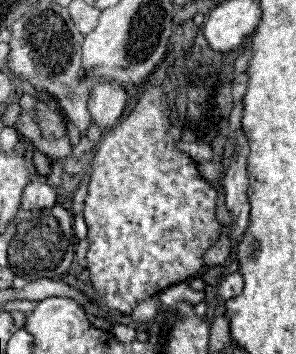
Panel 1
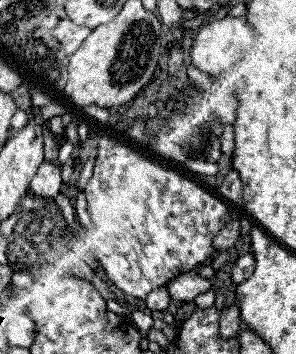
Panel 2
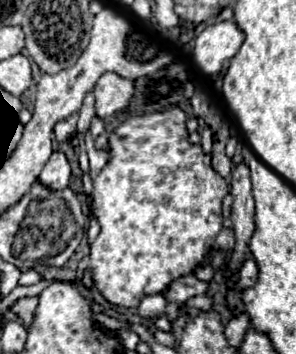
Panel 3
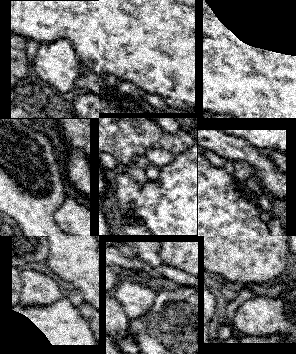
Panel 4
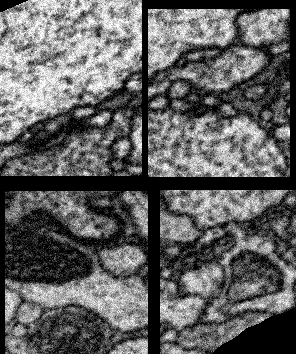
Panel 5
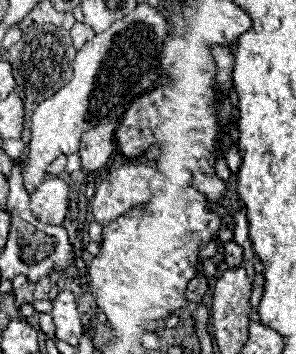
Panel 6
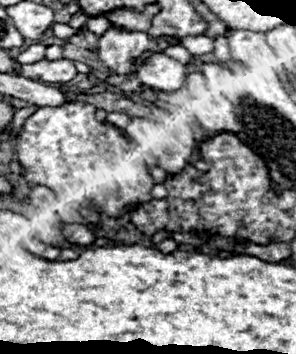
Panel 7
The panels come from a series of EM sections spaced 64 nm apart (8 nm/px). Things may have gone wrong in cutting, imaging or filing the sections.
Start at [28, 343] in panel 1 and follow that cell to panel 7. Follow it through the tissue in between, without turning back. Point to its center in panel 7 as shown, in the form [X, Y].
[32, 22]

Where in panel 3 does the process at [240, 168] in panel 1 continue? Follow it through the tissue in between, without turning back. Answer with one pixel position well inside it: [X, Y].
[241, 183]

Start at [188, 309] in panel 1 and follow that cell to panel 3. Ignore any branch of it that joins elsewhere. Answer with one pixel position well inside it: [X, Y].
[206, 353]

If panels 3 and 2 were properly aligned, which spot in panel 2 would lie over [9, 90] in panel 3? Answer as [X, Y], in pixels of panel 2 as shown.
[4, 88]

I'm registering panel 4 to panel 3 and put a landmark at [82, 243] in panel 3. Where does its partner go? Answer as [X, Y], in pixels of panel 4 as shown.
[209, 282]

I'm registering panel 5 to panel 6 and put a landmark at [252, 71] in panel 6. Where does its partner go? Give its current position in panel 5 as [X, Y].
[2, 125]

